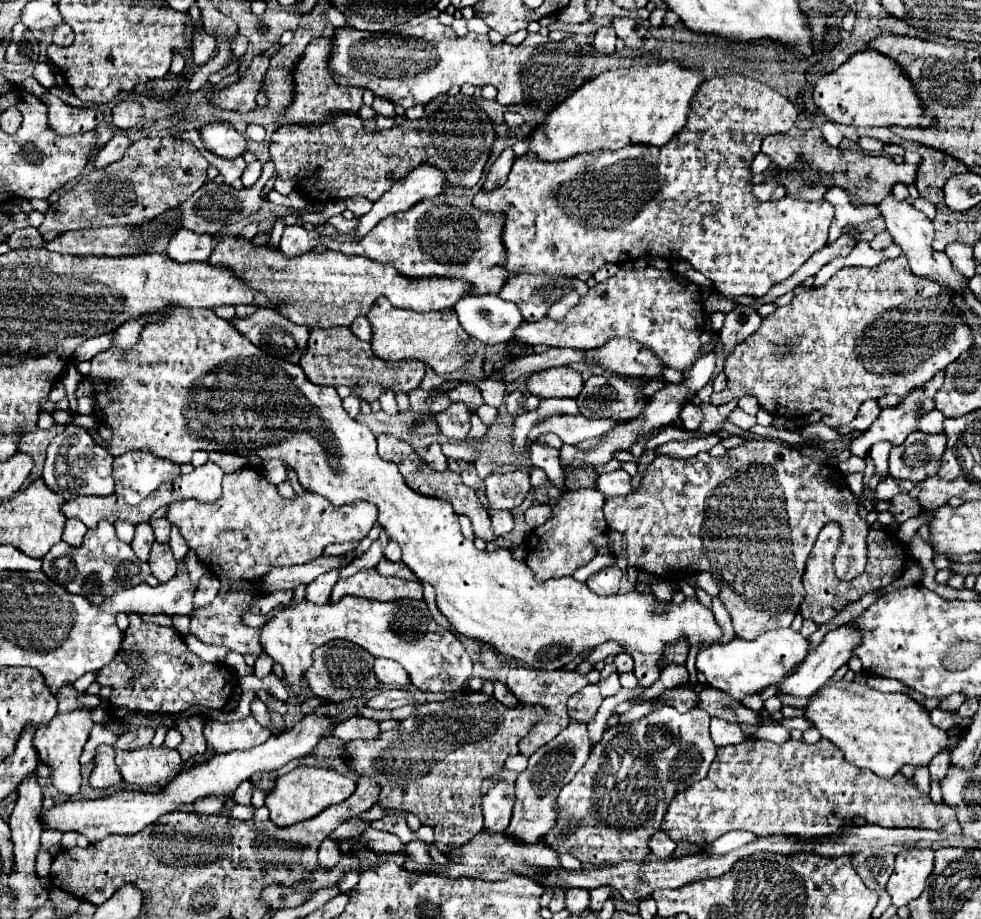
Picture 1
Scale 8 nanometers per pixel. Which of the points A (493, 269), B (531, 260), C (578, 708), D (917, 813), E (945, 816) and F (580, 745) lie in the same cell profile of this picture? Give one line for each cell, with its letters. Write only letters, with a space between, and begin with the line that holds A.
A
B
C
D E
F

